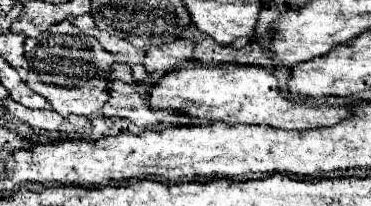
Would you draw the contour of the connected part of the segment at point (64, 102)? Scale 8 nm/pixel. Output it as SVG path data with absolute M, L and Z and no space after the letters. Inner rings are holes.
M62 21L34 39L26 37L24 55L28 61L28 79L24 83L48 99L56 113L62 117L92 117L100 113L102 105L106 103L106 83L102 83L102 73L110 71L114 55L104 51L94 37L82 35L82 31L76 31L76 27Z

